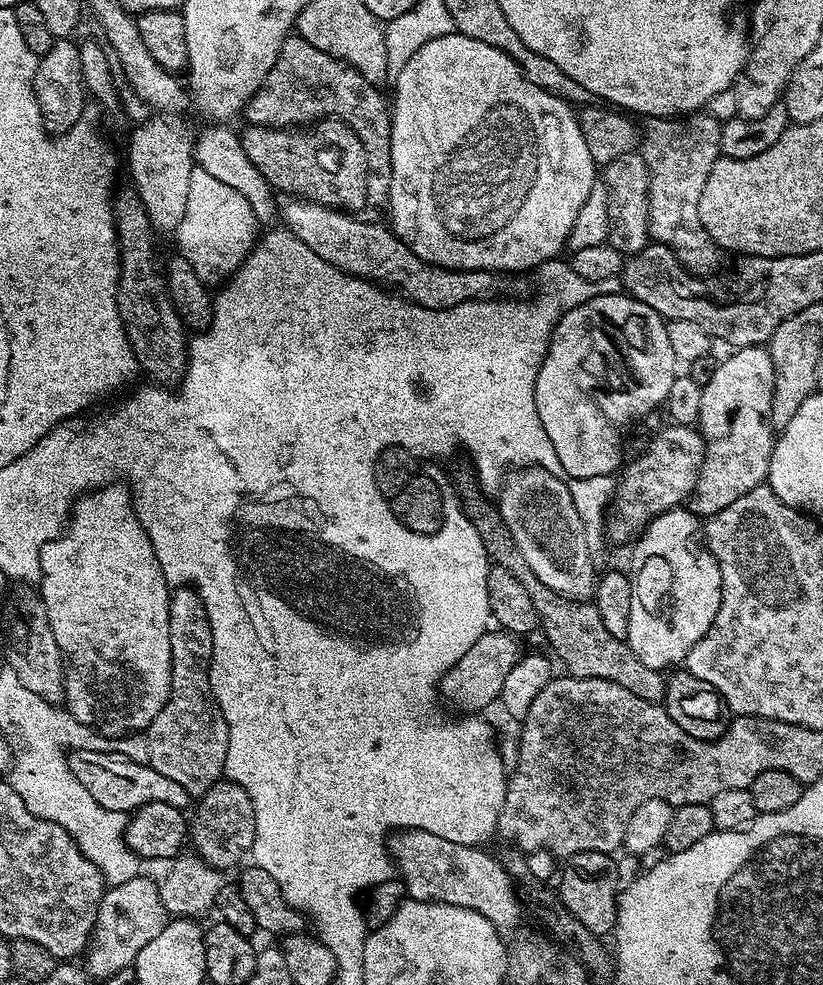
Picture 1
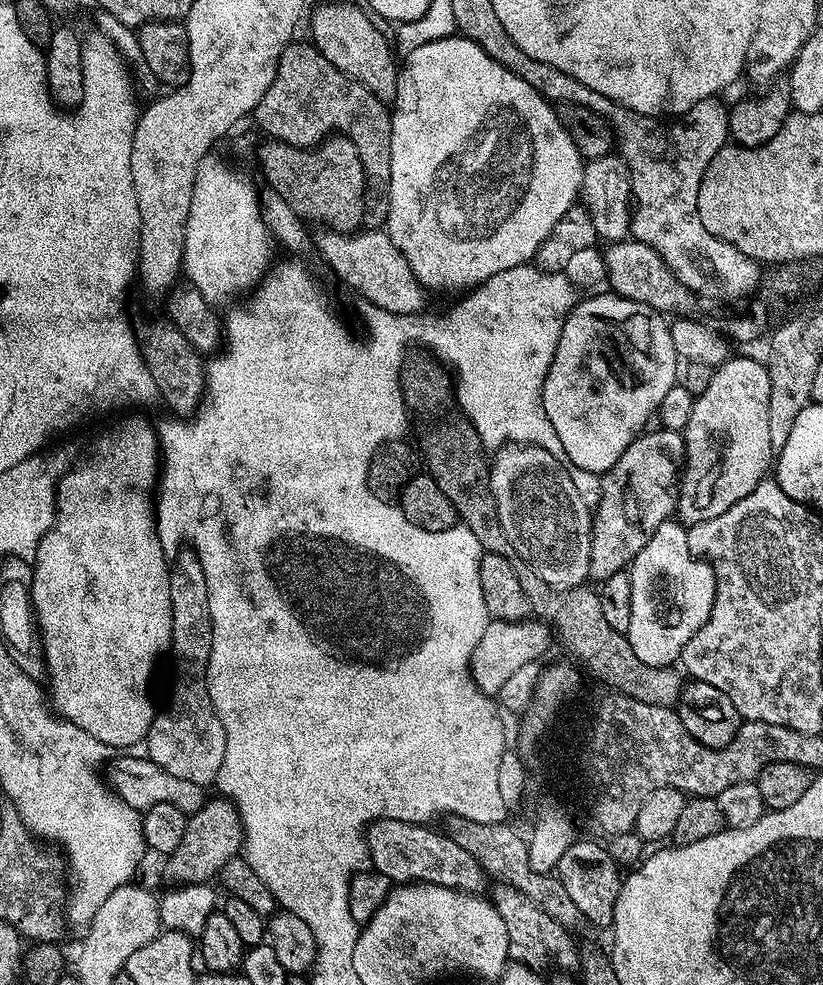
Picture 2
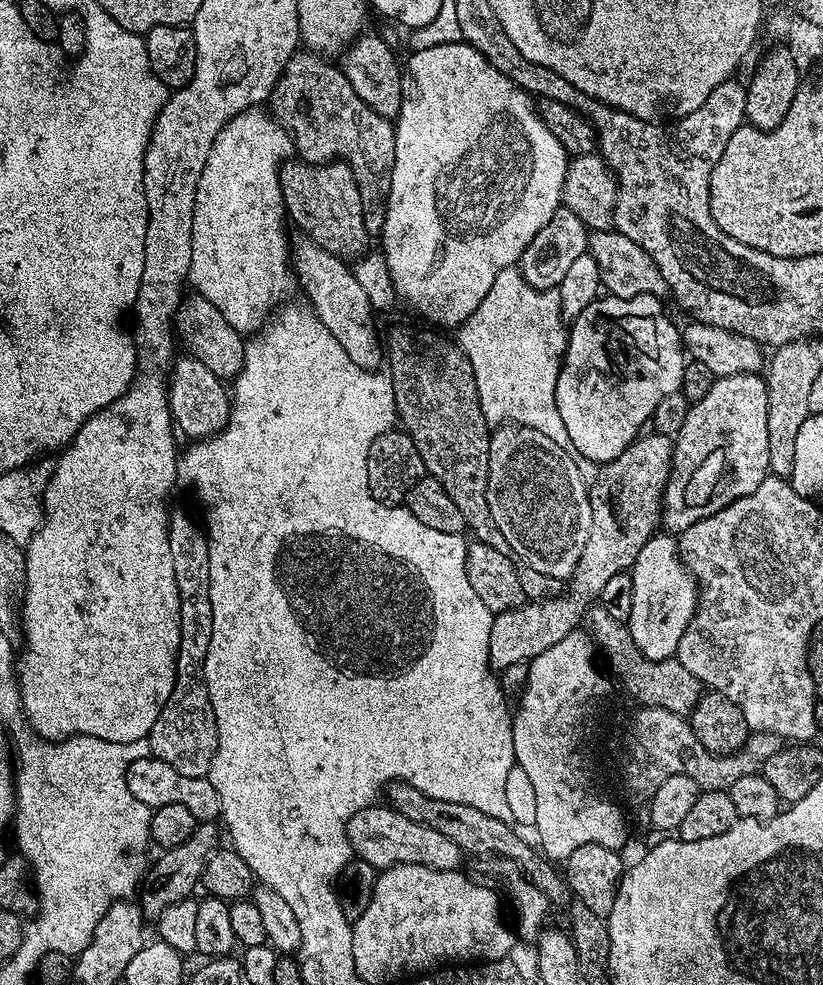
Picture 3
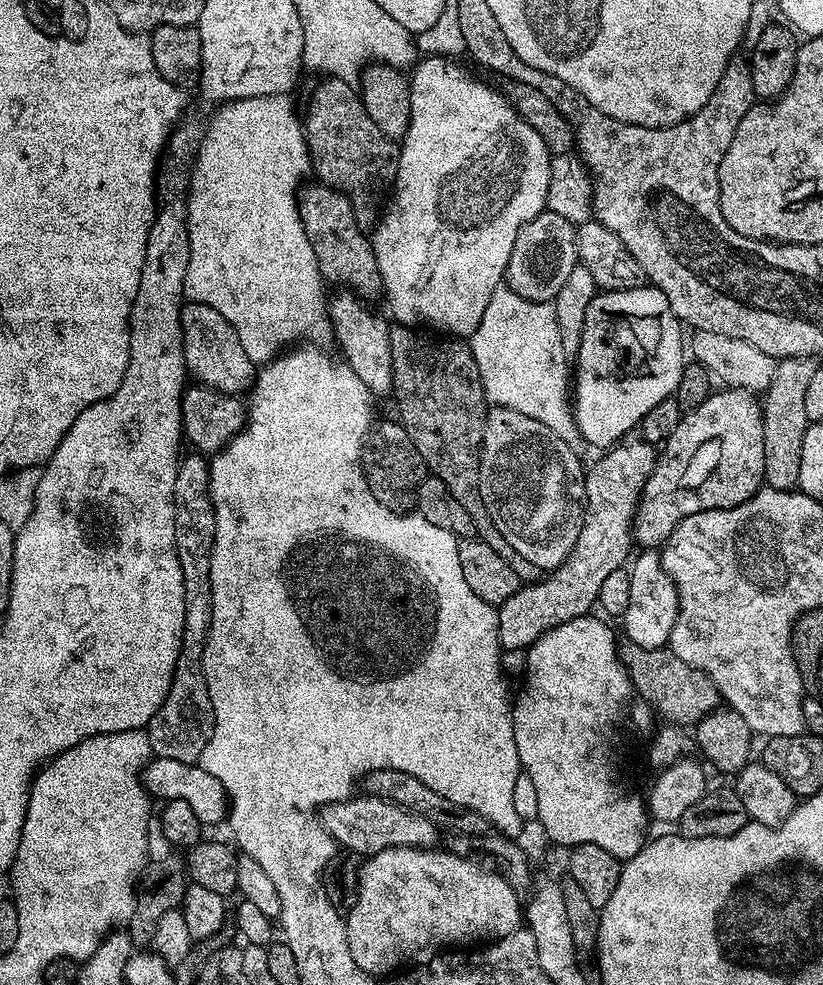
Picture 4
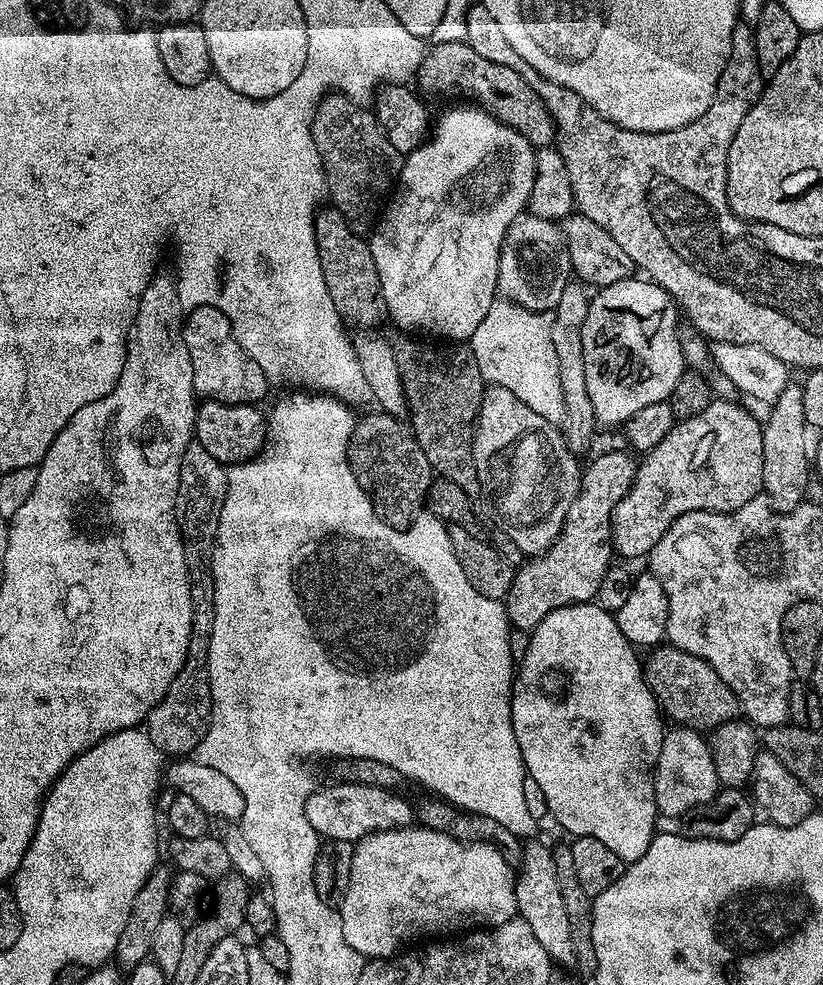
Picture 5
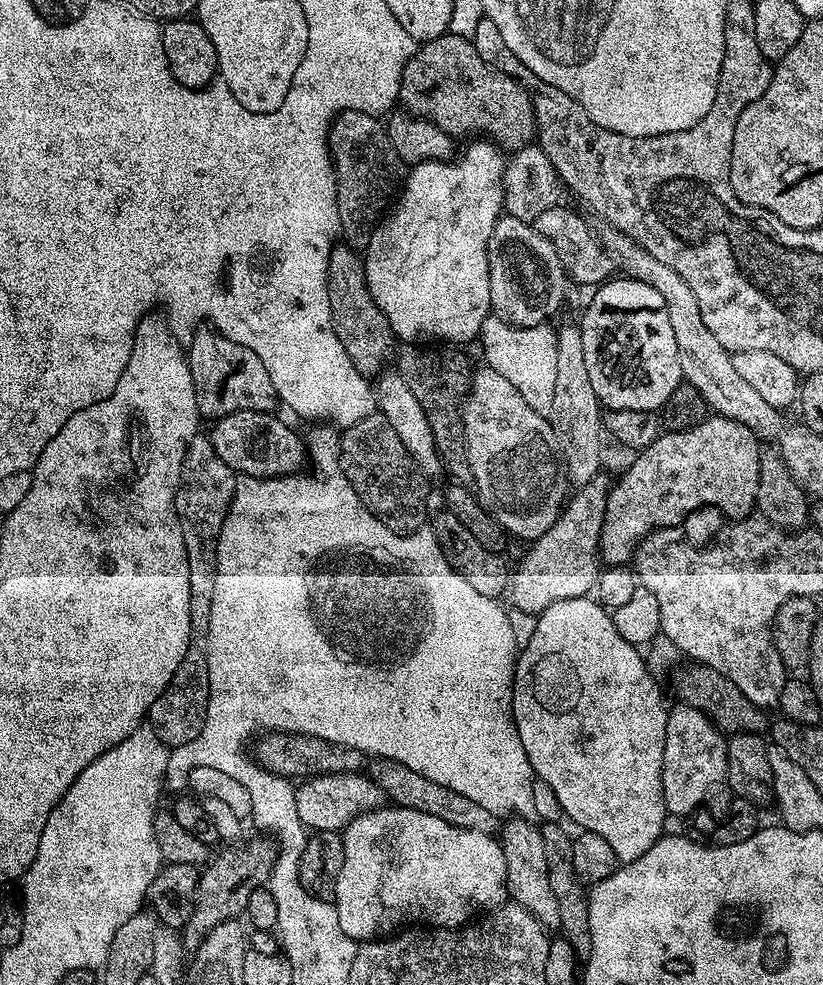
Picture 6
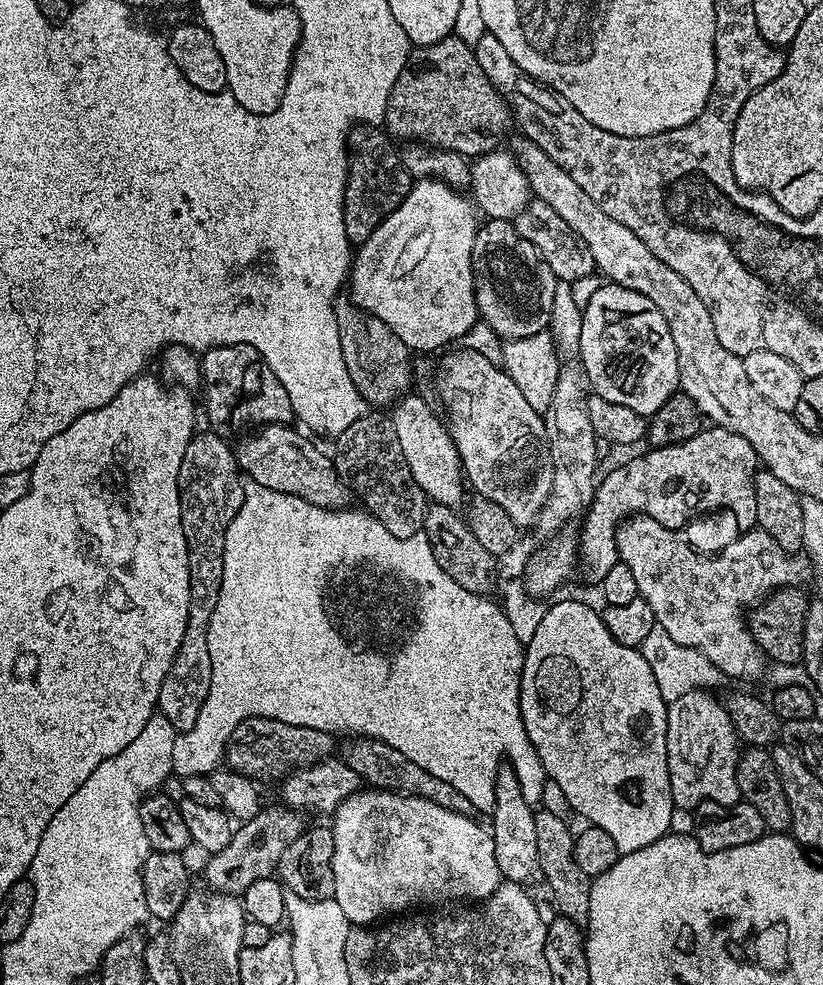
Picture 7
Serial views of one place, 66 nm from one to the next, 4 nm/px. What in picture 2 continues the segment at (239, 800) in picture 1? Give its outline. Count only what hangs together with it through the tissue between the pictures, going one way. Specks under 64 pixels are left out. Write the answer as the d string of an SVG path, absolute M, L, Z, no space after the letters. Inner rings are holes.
M227 798L215 799L209 799L198 811L188 816L188 829L186 834L182 834L182 842L178 842L178 850L165 859L168 861L164 864L164 872L173 880L173 885L211 881L226 866L226 862L241 855L246 841L238 810Z

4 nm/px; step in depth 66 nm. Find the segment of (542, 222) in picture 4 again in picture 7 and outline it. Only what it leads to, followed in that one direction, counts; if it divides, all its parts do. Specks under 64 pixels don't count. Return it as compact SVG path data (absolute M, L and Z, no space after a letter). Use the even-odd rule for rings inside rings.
M488 220L479 225L472 265L476 271L476 311L479 319L490 325L497 336L505 341L530 338L551 325L556 275L544 261L544 255L523 237L512 220Z

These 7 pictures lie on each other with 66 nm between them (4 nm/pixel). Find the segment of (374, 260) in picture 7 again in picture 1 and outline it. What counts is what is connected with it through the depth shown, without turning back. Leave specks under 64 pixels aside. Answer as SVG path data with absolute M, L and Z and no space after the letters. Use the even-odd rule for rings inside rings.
M453 30L449 36L442 38L434 38L430 42L426 42L426 46L422 46L418 50L418 54L414 54L414 58L410 58L410 62L406 62L406 66L402 66L395 73L396 76L396 97L390 100L390 115L392 117L392 133L390 134L390 158L392 159L392 177L390 178L390 198L388 199L388 208L392 212L392 221L390 227L396 233L397 238L404 243L410 251L418 254L418 258L422 258L428 264L436 264L440 268L461 268L469 272L470 270L484 269L486 272L499 274L499 272L524 272L527 268L533 270L539 269L551 260L557 259L561 255L560 251L565 251L568 235L574 228L574 220L578 218L578 212L582 210L582 206L586 206L586 202L590 198L590 190L598 182L598 166L594 162L594 158L590 158L590 149L586 146L586 138L582 138L582 130L576 121L577 109L573 107L569 101L564 100L561 96L547 92L534 82L530 82L530 78L526 78L524 71L518 66L518 62L514 62L514 58L510 58L502 50L498 50L494 46L490 46L486 42L478 42L478 38L466 38L459 32Z

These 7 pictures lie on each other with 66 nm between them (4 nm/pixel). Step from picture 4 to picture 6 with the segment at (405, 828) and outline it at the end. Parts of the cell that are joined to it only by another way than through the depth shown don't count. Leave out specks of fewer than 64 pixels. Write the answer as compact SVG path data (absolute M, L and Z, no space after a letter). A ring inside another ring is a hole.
M335 772L325 776L314 776L305 779L301 784L304 785L296 788L298 818L304 823L305 829L313 833L339 833L348 827L350 821L364 812L381 807L386 800L384 791L373 782L371 775L359 772Z

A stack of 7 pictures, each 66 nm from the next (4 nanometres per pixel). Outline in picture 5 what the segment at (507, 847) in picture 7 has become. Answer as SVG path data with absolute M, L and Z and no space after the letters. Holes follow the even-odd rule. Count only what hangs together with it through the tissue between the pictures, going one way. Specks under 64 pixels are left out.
M536 842L523 845L518 871L514 876L516 910L519 919L524 920L534 933L534 938L538 938L542 950L546 950L548 959L557 965L571 965L574 961L574 942L570 942L570 921L566 915L566 905L562 902L562 890L558 886L552 848L532 843Z

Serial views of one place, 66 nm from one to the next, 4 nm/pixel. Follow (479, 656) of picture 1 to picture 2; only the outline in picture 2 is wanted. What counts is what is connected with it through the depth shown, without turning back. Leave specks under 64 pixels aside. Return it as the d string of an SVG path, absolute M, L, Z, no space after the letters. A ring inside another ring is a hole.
M529 618L526 620L493 620L489 619L486 630L482 630L482 638L478 642L478 646L474 646L474 654L472 661L468 667L468 671L472 674L472 681L478 686L478 690L482 690L488 696L495 697L497 692L504 685L505 681L513 675L513 673L523 668L535 665L539 656L544 656L548 652L548 647L554 644L554 632L545 621L539 618Z

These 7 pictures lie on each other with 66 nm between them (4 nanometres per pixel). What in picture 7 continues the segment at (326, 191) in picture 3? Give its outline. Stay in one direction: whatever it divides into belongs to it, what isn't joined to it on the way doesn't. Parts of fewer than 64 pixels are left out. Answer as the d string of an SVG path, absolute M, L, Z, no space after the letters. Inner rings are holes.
M351 302L337 303L336 321L342 342L342 358L346 358L346 370L350 370L350 378L362 394L365 405L376 410L383 409L383 404L395 405L412 384L411 360L414 356L406 342L402 342L402 338L398 338L398 334L394 334L394 330L390 330L382 318Z

